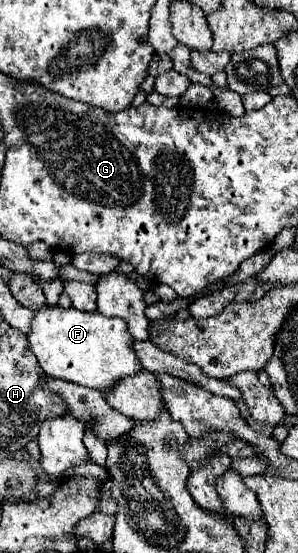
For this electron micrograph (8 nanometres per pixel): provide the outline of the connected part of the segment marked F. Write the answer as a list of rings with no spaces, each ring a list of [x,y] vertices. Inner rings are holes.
[[[41,306],[35,310],[25,338],[27,348],[37,356],[39,366],[51,378],[105,390],[117,380],[141,370],[141,364],[131,348],[133,336],[127,332],[125,322],[119,318],[107,318],[99,312],[81,312],[73,306]]]

